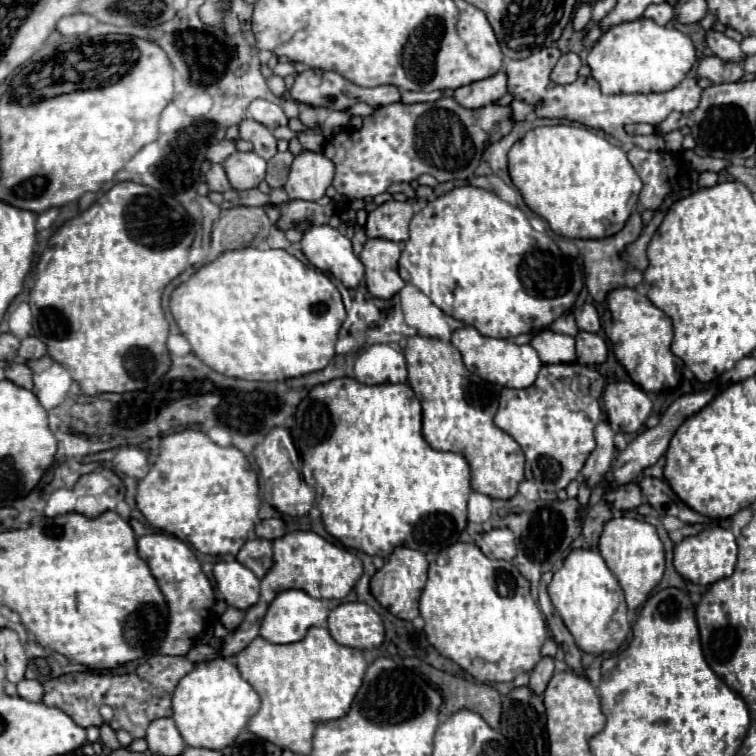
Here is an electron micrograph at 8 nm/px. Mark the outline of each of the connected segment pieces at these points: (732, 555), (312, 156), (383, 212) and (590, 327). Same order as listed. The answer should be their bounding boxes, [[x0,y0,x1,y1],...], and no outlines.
[[674,526,738,586],[284,150,334,202],[366,200,414,242],[574,304,600,332]]

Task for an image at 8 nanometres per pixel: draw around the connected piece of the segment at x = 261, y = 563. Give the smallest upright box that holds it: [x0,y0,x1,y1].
[236,538,272,578]

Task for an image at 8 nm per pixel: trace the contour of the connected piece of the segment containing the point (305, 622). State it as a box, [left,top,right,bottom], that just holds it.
[260,590,328,644]

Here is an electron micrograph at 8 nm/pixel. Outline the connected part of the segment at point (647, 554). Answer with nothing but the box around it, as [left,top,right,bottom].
[598,518,664,610]

